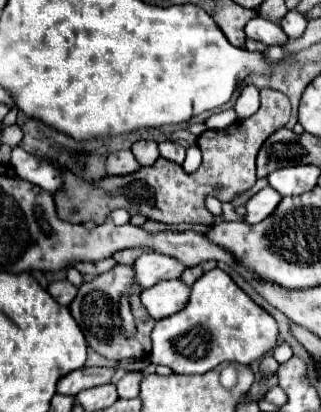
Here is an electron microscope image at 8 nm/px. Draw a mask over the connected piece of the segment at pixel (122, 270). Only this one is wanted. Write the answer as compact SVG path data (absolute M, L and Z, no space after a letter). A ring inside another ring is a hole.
M115 265L111 271L97 275L93 281L87 281L79 287L77 297L71 301L69 311L79 323L87 343L91 349L95 349L99 355L111 361L123 361L123 359L145 359L151 353L151 329L155 325L155 319L149 317L145 307L139 301L141 289L137 289L137 283L133 281L133 267L131 265ZM121 293L129 293L131 311L135 319L135 335L125 337L121 333L121 317L117 317L117 305L121 305Z

